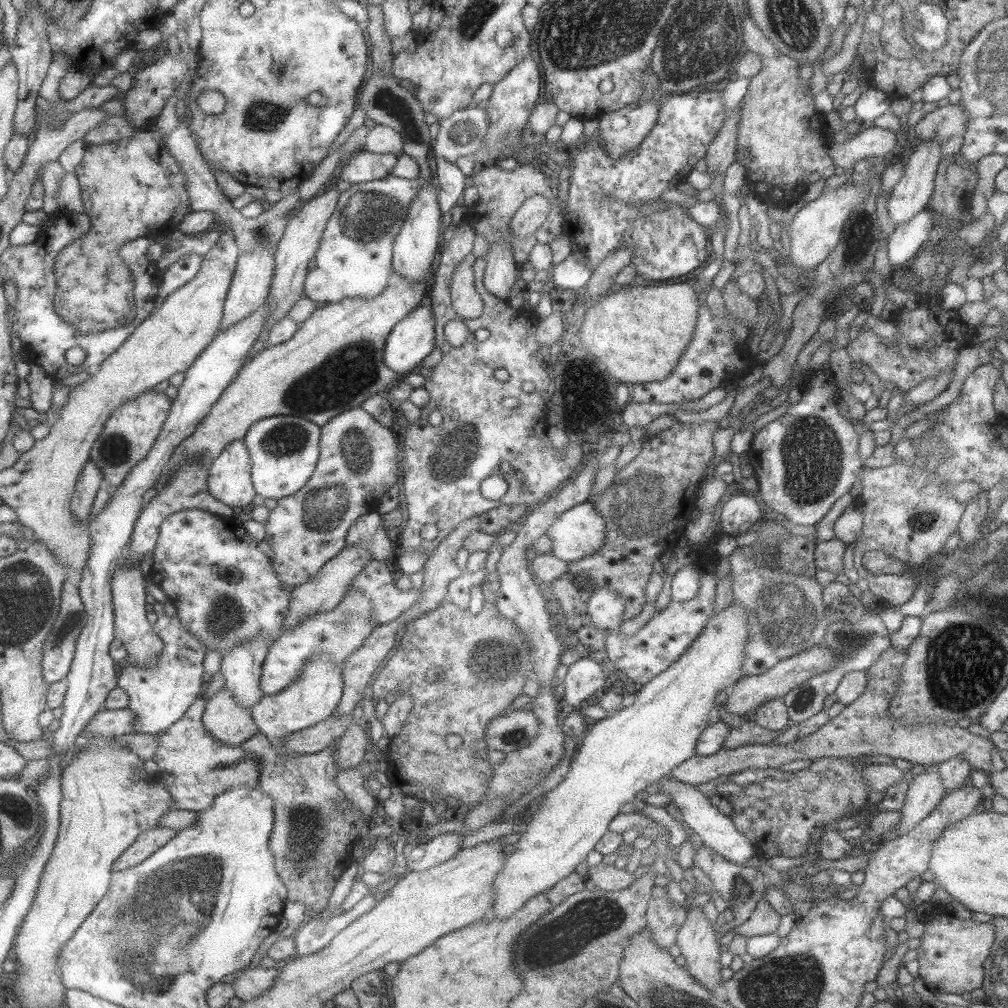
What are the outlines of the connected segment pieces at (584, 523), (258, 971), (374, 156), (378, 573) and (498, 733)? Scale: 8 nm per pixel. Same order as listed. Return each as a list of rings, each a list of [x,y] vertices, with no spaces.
[[[586,502],[566,512],[554,527],[550,527],[548,535],[554,541],[554,554],[573,563],[600,551],[607,531],[600,510]]]
[[[261,965],[248,969],[240,975],[234,982],[237,997],[244,1002],[252,1002],[271,990],[277,982],[281,970],[270,967],[263,968]]]
[[[368,149],[358,151],[348,158],[341,172],[341,178],[351,184],[388,178],[394,174],[394,169],[397,167],[400,157],[400,155],[394,153],[378,154]]]
[[[374,559],[349,588],[368,592],[374,604],[374,618],[378,620],[378,624],[387,625],[398,620],[422,597],[424,588],[414,588],[406,592],[397,586],[396,579],[397,573],[393,564]]]
[[[511,709],[489,727],[488,744],[490,749],[514,752],[532,744],[540,729],[541,721],[535,709]]]

